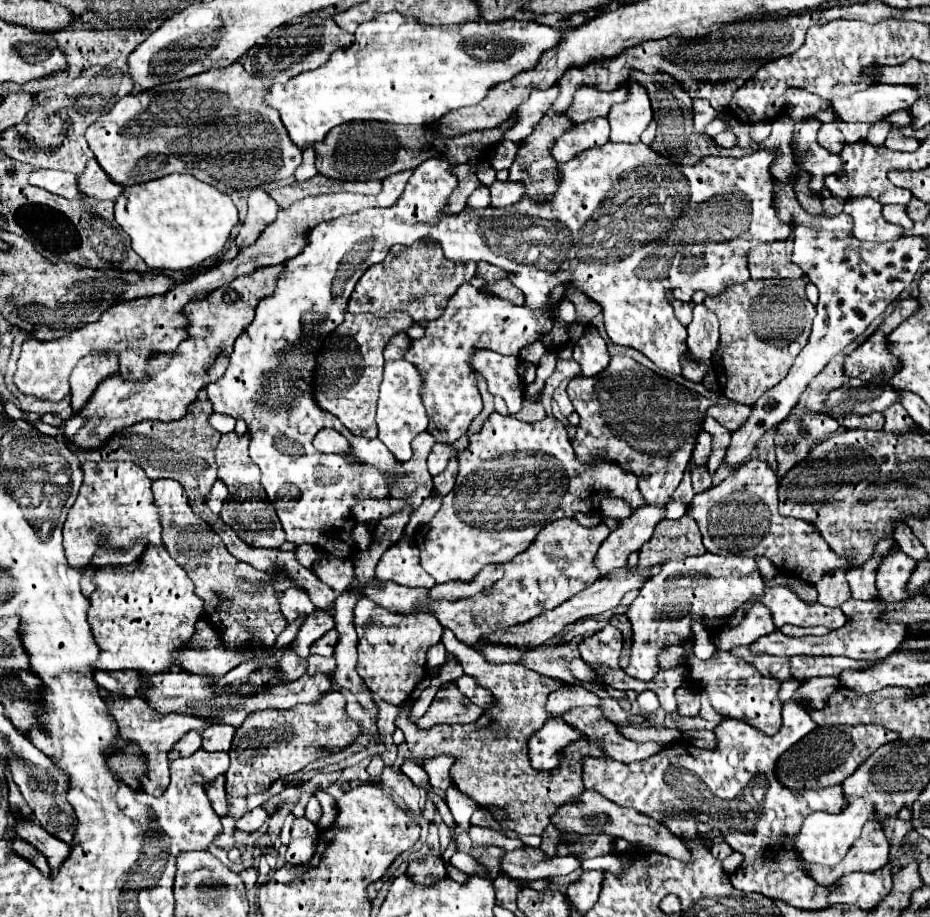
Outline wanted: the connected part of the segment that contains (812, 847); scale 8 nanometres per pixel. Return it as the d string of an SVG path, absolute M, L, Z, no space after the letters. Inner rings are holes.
M852 799L846 809L840 815L830 815L830 813L812 813L808 819L804 819L802 831L798 835L798 853L802 855L804 861L808 863L824 863L824 865L836 865L844 859L852 843L860 837L860 831L868 819L874 815L874 803L868 799Z

